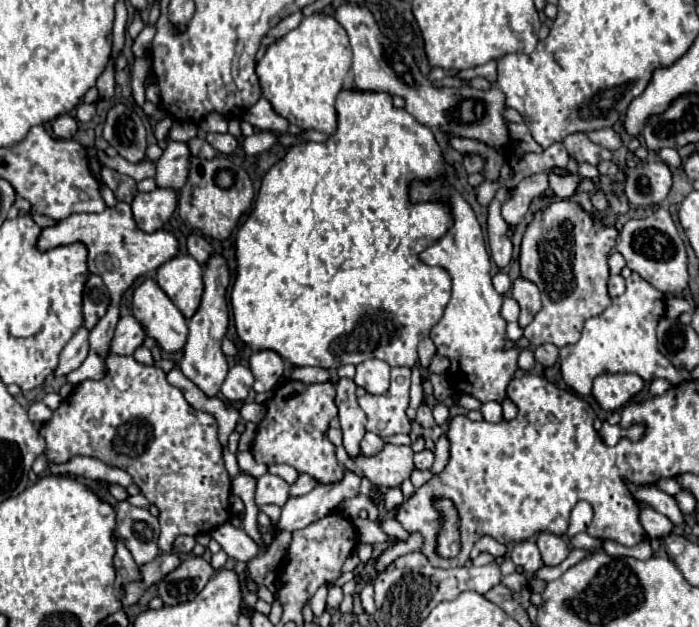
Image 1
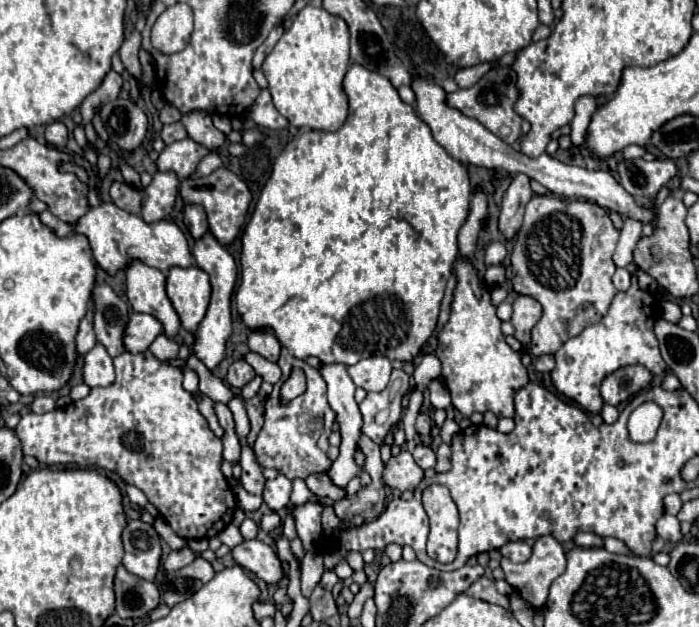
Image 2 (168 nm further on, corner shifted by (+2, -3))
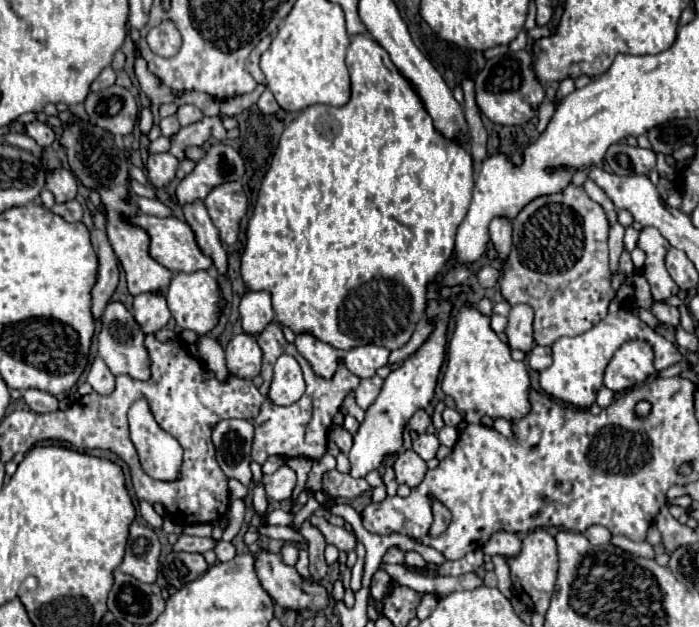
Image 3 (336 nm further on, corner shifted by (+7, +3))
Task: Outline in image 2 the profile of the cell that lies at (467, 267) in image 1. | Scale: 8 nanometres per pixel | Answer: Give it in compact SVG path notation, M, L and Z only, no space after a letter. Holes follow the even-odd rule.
M458 258L454 270L458 274L458 286L454 290L452 316L438 336L436 350L436 356L442 362L444 384L450 390L454 408L462 416L470 416L472 412L492 412L496 418L512 418L514 396L528 384L528 370L520 362L520 354L504 342L496 308L490 302L490 292L478 280L472 264Z

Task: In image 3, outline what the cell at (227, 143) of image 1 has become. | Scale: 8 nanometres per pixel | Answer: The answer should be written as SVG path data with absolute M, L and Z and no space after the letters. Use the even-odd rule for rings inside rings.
M183 104L183 106L179 106L179 110L177 110L177 118L179 118L179 124L181 124L181 126L189 126L189 124L193 124L193 122L203 120L203 112L201 112L197 106Z

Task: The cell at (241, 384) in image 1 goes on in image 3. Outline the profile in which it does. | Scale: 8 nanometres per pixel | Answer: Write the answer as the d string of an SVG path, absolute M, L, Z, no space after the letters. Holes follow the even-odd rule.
M239 334L231 338L225 348L225 356L229 372L237 378L253 380L261 370L261 348L257 346L257 340L249 334Z

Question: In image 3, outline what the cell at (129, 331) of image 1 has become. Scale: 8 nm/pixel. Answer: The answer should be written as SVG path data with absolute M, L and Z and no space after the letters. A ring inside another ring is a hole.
M141 294L133 300L133 316L141 326L143 334L153 334L169 322L171 312L165 304L165 296Z

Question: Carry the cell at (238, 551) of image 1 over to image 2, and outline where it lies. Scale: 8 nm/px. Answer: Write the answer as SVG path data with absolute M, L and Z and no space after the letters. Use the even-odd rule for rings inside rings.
M246 540L238 544L236 548L232 548L232 556L242 568L252 572L266 584L278 586L280 580L286 576L282 562L278 554L274 552L274 548L260 540Z

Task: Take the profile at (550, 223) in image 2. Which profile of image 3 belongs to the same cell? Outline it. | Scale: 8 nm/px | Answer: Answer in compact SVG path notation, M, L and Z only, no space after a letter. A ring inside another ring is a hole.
M569 184L565 190L531 200L513 218L513 248L505 260L501 294L509 304L529 304L535 310L535 342L551 346L561 336L577 336L593 328L607 316L607 306L615 296L611 288L609 250L607 250L607 218L599 204L595 204L583 188Z

